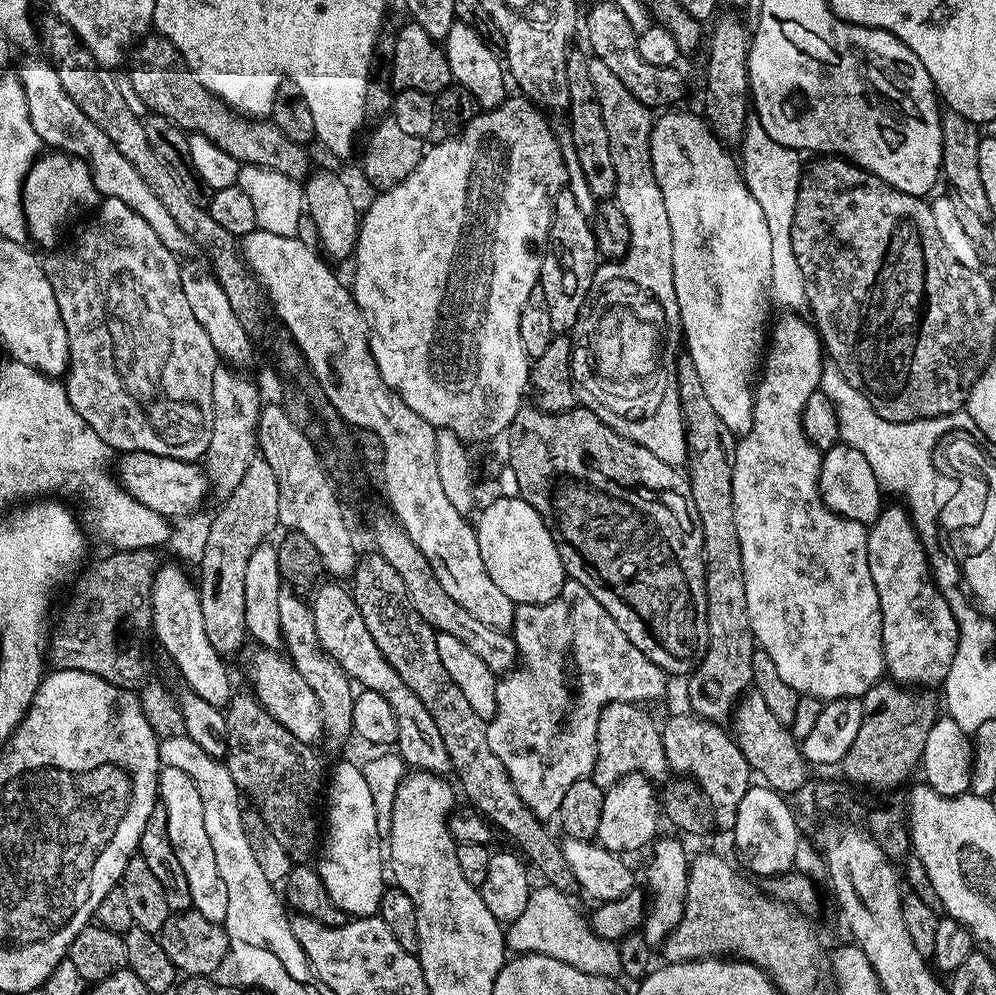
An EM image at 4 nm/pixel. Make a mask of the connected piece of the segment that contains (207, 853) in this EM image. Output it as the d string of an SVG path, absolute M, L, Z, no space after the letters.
M161 767L158 800L166 806L170 842L174 846L174 854L178 854L182 871L186 873L192 908L198 914L202 914L202 918L210 918L210 922L223 924L226 918L226 882L218 878L214 850L210 847L210 838L206 835L202 798L198 798L198 786L194 786L190 774L184 774L182 770Z

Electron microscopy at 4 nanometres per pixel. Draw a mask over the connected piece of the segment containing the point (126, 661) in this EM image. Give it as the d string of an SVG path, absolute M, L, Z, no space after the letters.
M151 548L130 549L128 551L109 551L109 556L101 558L97 564L92 564L76 580L76 597L65 606L60 612L60 621L56 624L56 629L51 629L50 639L46 644L46 660L55 670L82 670L90 674L98 674L98 678L106 678L106 682L119 684L121 686L132 686L132 683L144 672L144 635L152 632L152 583L156 577L158 567L157 554Z

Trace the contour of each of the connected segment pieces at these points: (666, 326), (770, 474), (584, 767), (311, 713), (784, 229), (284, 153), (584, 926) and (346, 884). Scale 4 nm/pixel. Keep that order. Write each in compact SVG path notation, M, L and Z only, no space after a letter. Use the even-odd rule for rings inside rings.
M592 58L588 65L590 78L598 90L602 122L610 138L611 157L617 171L614 199L622 206L626 222L630 222L630 250L621 260L604 262L597 267L588 300L580 314L580 324L588 331L586 348L594 372L602 372L602 368L597 368L600 365L598 342L606 322L606 310L608 316L612 316L614 336L620 342L620 360L614 370L618 376L598 382L599 390L593 394L591 403L596 416L602 418L606 426L630 438L630 442L646 446L654 458L662 458L662 462L680 468L688 462L688 439L684 433L676 377L676 357L682 352L682 329L678 298L674 294L670 217L666 215L666 202L662 202L662 190L658 190L650 158L654 116L622 86L618 74L612 73L606 62ZM598 310L604 310L604 314L598 316Z
M784 314L780 321L770 328L770 347L762 360L762 375L754 385L752 397L752 425L748 432L739 437L734 458L734 526L738 526L738 546L742 546L742 574L746 582L746 614L750 618L750 630L759 651L770 654L778 675L801 697L813 696L819 702L841 700L855 696L863 698L885 675L884 643L880 637L882 614L878 590L874 578L870 578L868 561L868 528L845 516L832 512L820 497L820 462L822 453L808 441L804 433L804 411L810 394L820 387L820 379L826 367L826 353L822 347L819 332L800 314Z
M571 578L566 580L561 593L553 601L546 602L544 605L517 604L510 635L516 644L518 666L497 679L496 713L492 720L487 721L486 738L490 742L490 750L494 750L494 754L502 762L502 766L506 766L506 774L510 774L510 778L514 782L514 790L518 790L522 802L526 802L526 806L530 806L530 810L534 810L534 814L538 817L555 817L560 811L566 790L570 790L570 786L574 786L574 782L592 775L592 767L596 761L598 718L602 714L602 710L614 700L629 702L656 700L663 694L664 687L670 683L670 680L661 668L654 666L654 662L650 662L650 658L646 658L646 654L642 654L642 650L638 650L638 646L634 646L634 642L630 642L630 638L626 638L626 634L622 634L622 630L618 630L618 622L614 622L614 618L610 618L610 614L606 614L606 610L598 602L598 598L594 598L594 594L590 594L590 590L586 590L586 586L582 586Z
M256 646L253 649L248 656L248 676L252 679L250 688L260 700L261 706L282 726L286 726L295 738L308 745L315 745L315 740L324 736L324 723L318 698L314 698L314 690L310 690L306 678L298 674L298 670L287 655L281 654L277 649L263 646Z
M756 113L748 114L746 130L738 145L738 167L770 229L770 300L773 305L781 304L784 310L800 310L808 302L806 286L802 282L802 269L798 266L798 258L794 258L794 241L790 238L790 226L794 226L794 206L798 202L802 175L800 159L802 156L797 149L782 146L782 142L774 142L774 138L766 134Z
M159 34L145 35L135 45L134 51L131 53L131 64L132 69L126 73L127 79L131 81L134 91L143 100L149 113L164 115L170 122L176 123L189 134L199 134L210 138L212 142L222 150L226 150L241 165L256 164L260 168L269 168L278 174L286 174L286 178L297 182L308 179L310 167L308 168L308 156L304 153L307 151L301 145L295 144L290 138L286 138L286 134L282 134L282 130L278 130L278 126L272 123L271 119L249 118L243 114L237 115L220 97L214 96L210 90L206 90L206 86L202 86L202 82L198 82L196 75L188 69L188 64L178 49L165 36Z
M551 886L543 887L533 887L526 902L526 910L522 910L522 914L518 914L518 918L507 925L507 951L512 954L546 954L550 958L558 958L558 962L566 962L566 966L574 966L574 970L582 970L582 974L619 977L622 973L622 962L618 959L617 941L599 936L586 919L585 913L583 916L572 905L568 892L559 892Z
M348 760L338 761L332 768L332 781L327 781L326 796L327 792L328 833L323 833L322 847L318 852L318 871L326 886L326 894L330 894L332 901L349 917L375 916L379 913L380 899L386 887L386 860L382 855L382 837L378 834L378 814L374 814L374 797L370 795L370 785L366 783L363 767Z

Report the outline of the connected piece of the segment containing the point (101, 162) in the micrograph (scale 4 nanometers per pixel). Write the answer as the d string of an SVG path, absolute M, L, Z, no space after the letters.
M47 59L28 60L18 68L18 75L26 94L30 122L34 122L34 130L38 130L41 145L67 152L70 156L77 156L79 160L87 160L88 169L94 178L94 186L100 191L101 197L122 198L122 202L126 202L130 210L134 210L142 218L146 218L146 222L150 222L154 234L162 238L162 246L177 254L183 254L190 248L188 236L178 226L178 222L174 222L166 206L158 202L154 190L150 190L150 186L142 182L138 170L134 170L134 166L130 166L130 162L126 162L126 158L118 154L114 142L110 142L110 138L106 138L106 134L102 134L102 130L98 130L98 126L94 126L94 122L86 118L82 110L78 110L78 102L70 98L51 63Z

